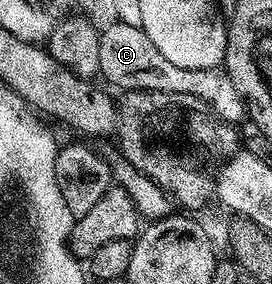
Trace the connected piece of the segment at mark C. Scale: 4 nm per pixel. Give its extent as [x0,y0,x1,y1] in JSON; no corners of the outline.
[99,20,245,123]

